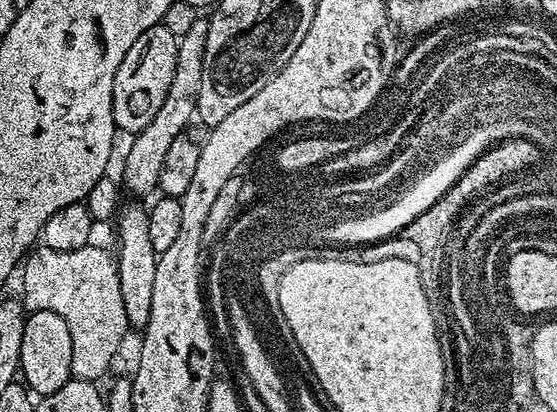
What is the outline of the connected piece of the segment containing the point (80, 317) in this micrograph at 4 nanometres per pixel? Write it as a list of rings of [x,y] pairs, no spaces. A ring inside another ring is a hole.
[[[90,243],[75,251],[55,251],[46,247],[32,248],[26,254],[21,265],[23,273],[23,295],[21,302],[27,313],[37,311],[53,311],[53,315],[61,315],[69,326],[69,339],[73,339],[73,359],[71,360],[71,376],[76,381],[102,382],[102,377],[111,369],[123,340],[129,334],[125,303],[121,303],[121,283],[117,275],[115,257],[105,250],[98,249]]]

